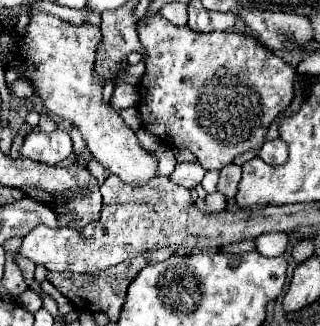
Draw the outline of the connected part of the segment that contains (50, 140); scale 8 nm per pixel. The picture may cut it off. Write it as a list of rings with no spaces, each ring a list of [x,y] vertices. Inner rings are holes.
[[[61,128],[53,130],[51,134],[45,134],[41,130],[31,132],[25,136],[25,142],[21,148],[21,154],[25,158],[43,162],[43,164],[53,164],[53,166],[69,158],[71,152],[73,152],[71,136]]]

